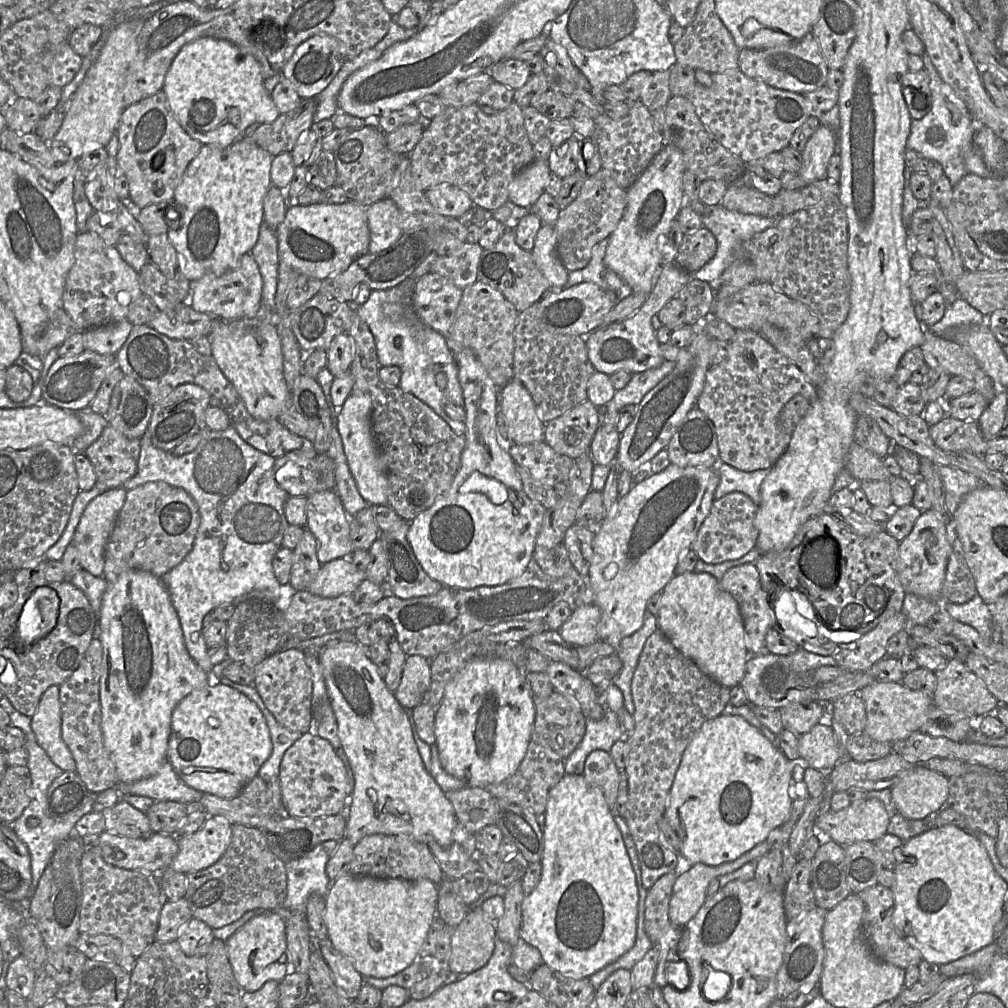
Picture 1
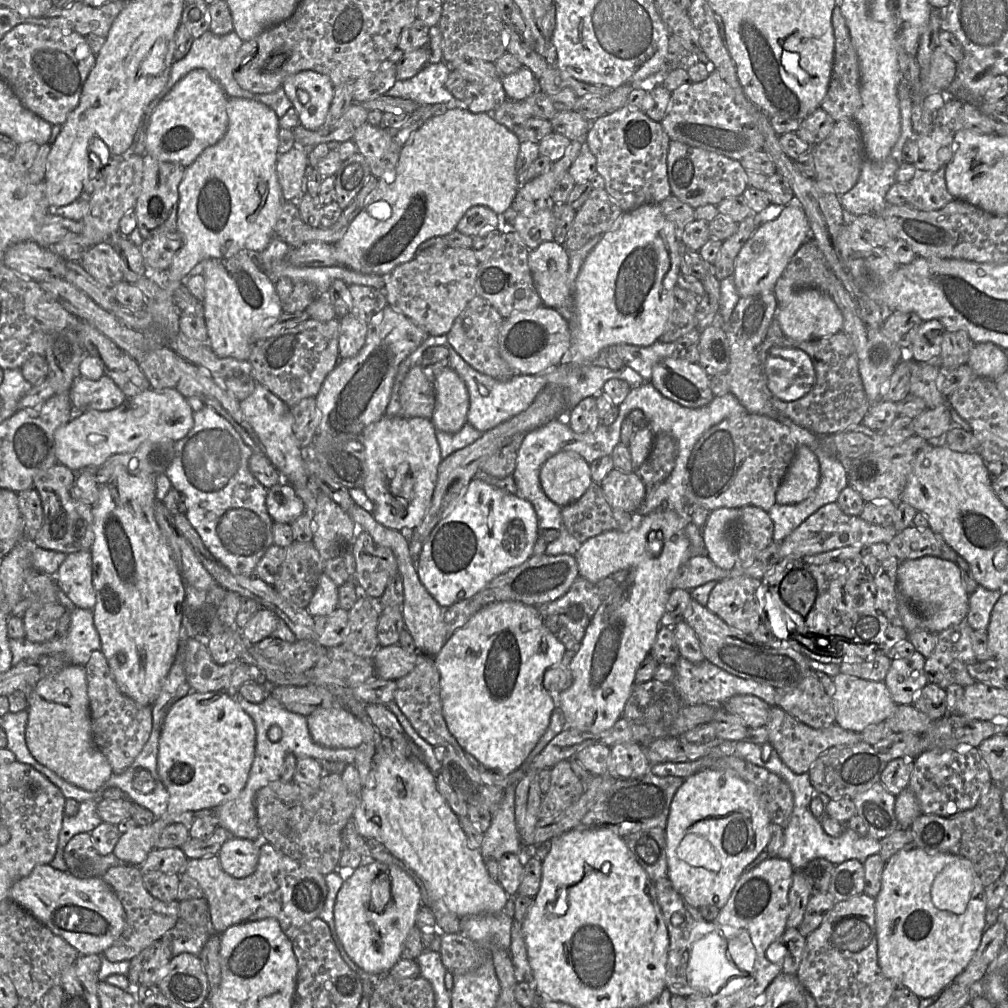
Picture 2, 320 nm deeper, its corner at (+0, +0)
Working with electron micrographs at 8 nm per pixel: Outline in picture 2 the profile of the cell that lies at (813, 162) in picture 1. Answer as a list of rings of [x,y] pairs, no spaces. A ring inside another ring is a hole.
[[[792,202],[782,207],[779,216],[758,225],[738,253],[734,281],[739,297],[774,292],[775,284],[800,246],[810,238],[810,225],[803,208]]]

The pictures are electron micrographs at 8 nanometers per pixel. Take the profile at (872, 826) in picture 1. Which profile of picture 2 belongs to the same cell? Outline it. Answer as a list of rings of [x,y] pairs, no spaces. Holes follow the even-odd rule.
[[[703,769],[687,777],[673,797],[665,827],[667,877],[674,889],[696,909],[709,905],[723,908],[747,866],[765,851],[771,823],[753,790],[736,774]],[[687,834],[698,834],[712,844],[721,863],[718,872],[691,866],[678,858],[677,848]]]

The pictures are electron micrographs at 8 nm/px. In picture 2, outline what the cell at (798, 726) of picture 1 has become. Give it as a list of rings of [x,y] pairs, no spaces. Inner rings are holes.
[[[736,695],[721,705],[728,713],[743,719],[749,728],[765,726],[771,708],[763,700],[753,695]]]

